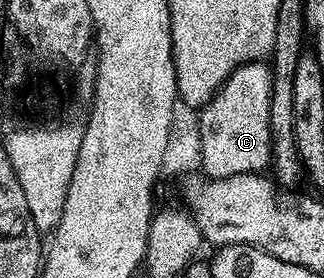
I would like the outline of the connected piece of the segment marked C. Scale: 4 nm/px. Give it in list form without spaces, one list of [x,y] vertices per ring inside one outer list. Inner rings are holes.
[[[253,63],[237,65],[232,74],[224,81],[208,104],[199,110],[201,159],[203,172],[209,178],[236,176],[239,173],[263,174],[267,165],[273,164],[271,135],[271,91],[272,70],[267,64]]]

